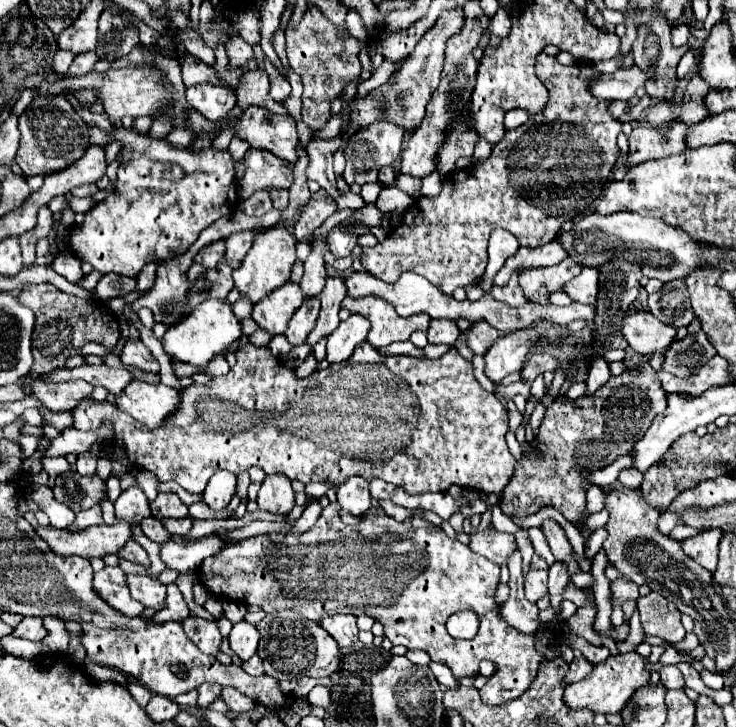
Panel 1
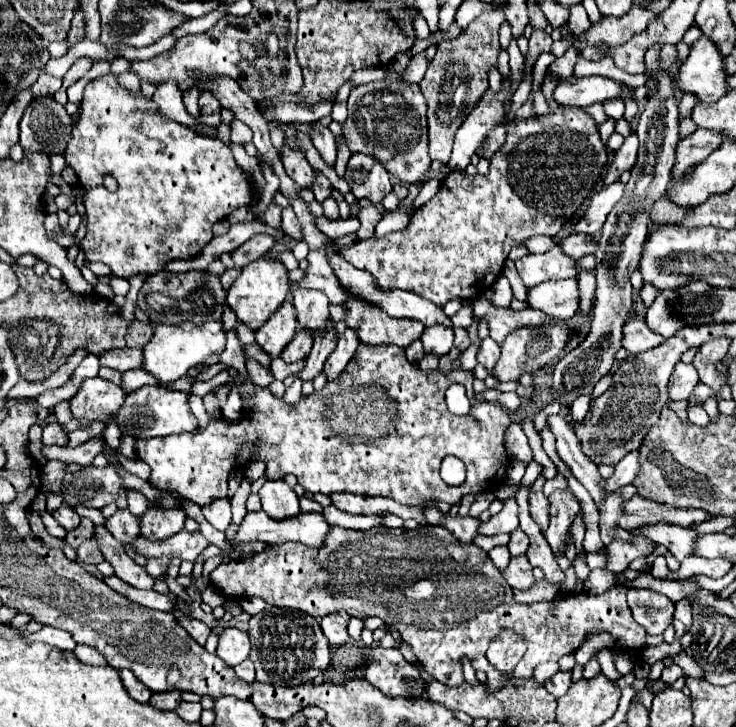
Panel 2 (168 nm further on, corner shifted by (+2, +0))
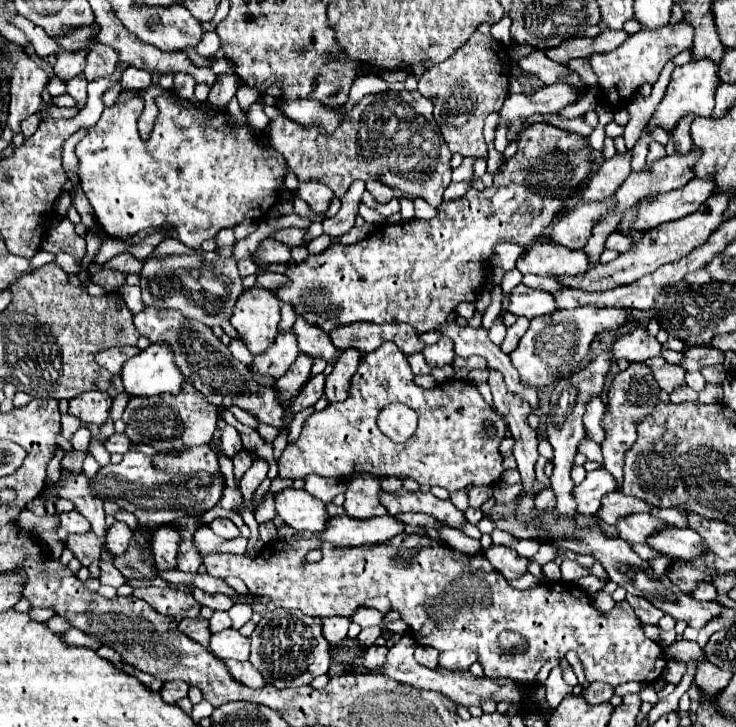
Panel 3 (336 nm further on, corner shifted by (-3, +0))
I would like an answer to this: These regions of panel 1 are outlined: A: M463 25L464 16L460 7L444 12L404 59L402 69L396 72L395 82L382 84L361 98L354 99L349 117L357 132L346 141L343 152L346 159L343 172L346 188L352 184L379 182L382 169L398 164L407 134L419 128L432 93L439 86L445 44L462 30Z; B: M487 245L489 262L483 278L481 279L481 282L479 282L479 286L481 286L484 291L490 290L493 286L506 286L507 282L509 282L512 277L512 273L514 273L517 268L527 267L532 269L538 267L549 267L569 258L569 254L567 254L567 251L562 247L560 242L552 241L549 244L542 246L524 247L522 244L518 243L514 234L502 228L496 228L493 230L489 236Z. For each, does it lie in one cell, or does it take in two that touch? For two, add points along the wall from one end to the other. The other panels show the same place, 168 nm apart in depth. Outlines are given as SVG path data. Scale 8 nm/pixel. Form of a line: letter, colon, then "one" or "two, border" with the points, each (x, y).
A: two, border (357, 131), (384, 118), (398, 125), (406, 134)
B: two, border (520, 244), (516, 251), (495, 273), (492, 280), (493, 285)

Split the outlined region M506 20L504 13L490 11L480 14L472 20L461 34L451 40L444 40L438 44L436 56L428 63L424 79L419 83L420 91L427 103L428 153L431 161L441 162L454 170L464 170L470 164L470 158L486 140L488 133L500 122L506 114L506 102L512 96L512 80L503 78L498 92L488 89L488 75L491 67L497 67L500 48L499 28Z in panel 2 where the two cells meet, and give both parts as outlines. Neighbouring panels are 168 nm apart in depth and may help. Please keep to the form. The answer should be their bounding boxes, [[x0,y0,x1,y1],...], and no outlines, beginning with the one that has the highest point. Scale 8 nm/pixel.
[[419,11,505,165],[447,77,512,171]]

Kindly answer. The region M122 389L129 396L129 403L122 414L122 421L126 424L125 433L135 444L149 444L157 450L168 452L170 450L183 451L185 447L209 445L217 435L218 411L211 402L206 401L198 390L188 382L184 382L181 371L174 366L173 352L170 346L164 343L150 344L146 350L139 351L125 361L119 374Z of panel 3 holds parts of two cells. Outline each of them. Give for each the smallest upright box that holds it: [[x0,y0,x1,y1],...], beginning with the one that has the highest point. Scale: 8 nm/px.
[[119,343,184,398],[122,382,217,451]]

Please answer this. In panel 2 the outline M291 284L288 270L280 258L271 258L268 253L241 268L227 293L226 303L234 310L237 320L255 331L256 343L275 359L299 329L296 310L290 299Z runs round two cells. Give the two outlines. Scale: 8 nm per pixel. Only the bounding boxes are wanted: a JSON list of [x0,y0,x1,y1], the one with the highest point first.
[[226,253,291,331],[255,298,298,359]]

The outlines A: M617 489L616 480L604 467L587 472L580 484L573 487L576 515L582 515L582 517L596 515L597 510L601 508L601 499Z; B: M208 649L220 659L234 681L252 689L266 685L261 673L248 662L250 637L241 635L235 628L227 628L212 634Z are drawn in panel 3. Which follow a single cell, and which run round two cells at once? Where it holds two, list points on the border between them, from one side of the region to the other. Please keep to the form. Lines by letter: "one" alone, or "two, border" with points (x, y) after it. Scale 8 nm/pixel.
A: one
B: two, border (220, 659), (231, 658), (247, 661)

